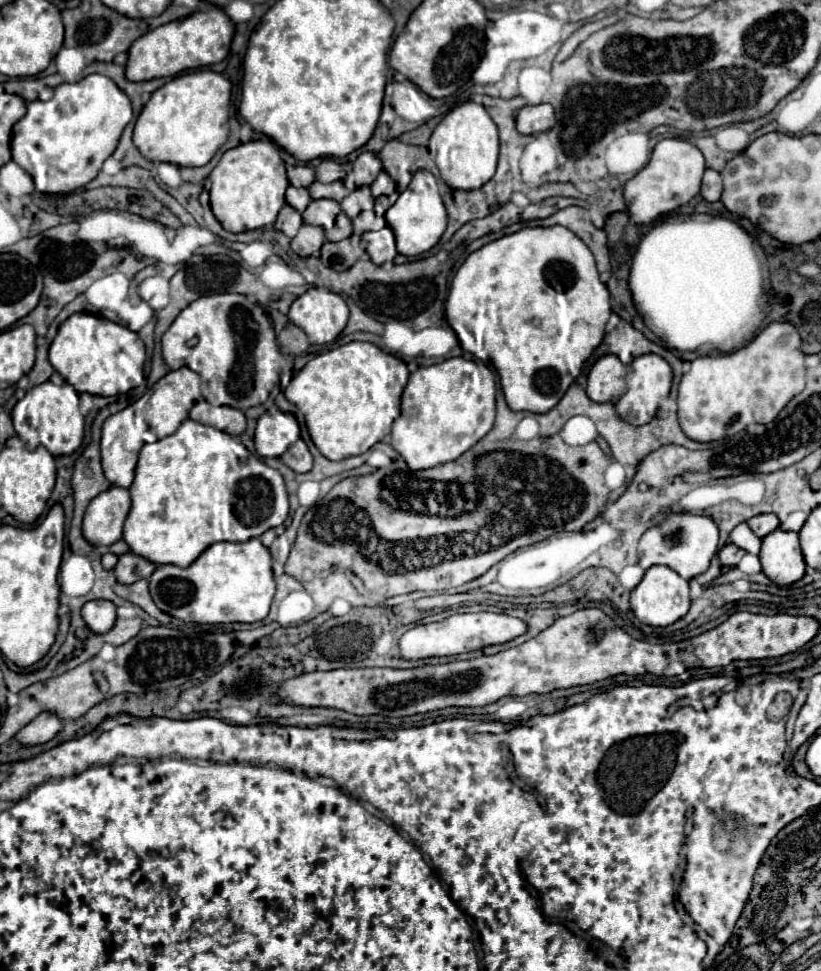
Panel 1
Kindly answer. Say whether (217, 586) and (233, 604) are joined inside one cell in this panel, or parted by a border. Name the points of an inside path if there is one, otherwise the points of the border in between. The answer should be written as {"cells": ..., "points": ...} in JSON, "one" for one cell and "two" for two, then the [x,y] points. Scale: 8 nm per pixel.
{"cells":"one","points":[[223,595]]}

